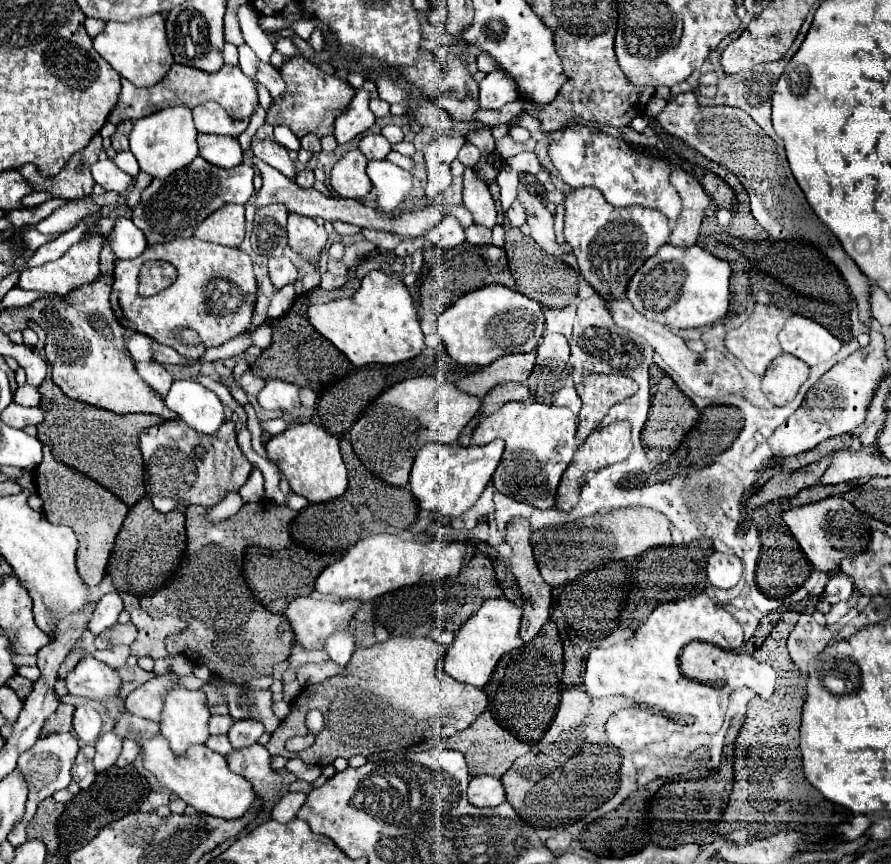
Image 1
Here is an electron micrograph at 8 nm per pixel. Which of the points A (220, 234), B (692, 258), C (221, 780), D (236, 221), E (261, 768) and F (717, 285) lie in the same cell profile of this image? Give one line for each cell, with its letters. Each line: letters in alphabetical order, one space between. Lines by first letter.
A D
B F
C
E

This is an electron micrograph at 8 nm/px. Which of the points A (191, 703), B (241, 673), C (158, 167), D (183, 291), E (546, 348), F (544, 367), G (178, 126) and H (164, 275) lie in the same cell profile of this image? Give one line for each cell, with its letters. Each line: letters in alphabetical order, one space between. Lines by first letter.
A
B
C G
D
E F
H

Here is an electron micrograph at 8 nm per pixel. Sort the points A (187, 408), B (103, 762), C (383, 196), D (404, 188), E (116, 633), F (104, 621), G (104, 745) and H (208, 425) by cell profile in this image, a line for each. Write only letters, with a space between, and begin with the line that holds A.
A H
B G
C D
E
F

